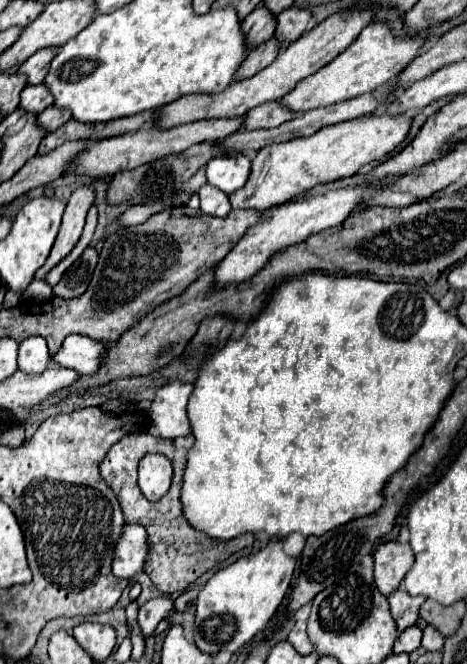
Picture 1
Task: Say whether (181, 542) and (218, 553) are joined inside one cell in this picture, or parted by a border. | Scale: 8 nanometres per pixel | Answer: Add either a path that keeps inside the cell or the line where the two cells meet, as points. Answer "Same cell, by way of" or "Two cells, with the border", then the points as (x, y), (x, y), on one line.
Same cell, by way of (197, 548)

